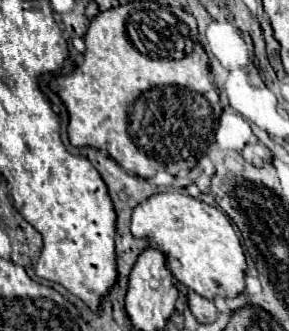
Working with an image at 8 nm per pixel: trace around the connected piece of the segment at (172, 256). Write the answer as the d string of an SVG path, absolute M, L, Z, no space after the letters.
M181 191L159 193L135 207L131 233L135 237L147 237L151 245L165 251L167 267L191 291L211 301L215 297L235 299L245 291L247 257L237 231L221 209Z

